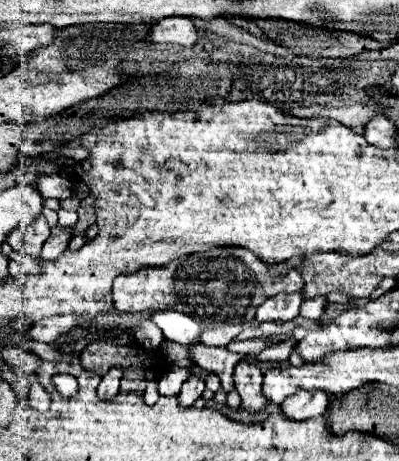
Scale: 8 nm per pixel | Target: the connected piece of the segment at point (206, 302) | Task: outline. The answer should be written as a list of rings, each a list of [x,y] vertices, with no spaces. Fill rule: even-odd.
[[[244,249],[244,257],[206,257],[202,253],[192,253],[192,255],[182,255],[182,257],[174,259],[166,267],[140,267],[138,271],[122,273],[114,279],[112,299],[114,299],[114,307],[118,311],[174,309],[174,311],[180,311],[180,313],[186,313],[186,315],[194,317],[194,321],[198,321],[198,323],[202,323],[202,321],[244,323],[244,321],[254,319],[256,307],[262,305],[268,297],[274,297],[282,291],[286,291],[286,293],[302,291],[302,287],[304,287],[302,275],[298,275],[296,267],[288,269],[286,275],[278,277],[278,275],[272,273],[272,265],[262,263],[262,259],[258,259],[258,255]]]

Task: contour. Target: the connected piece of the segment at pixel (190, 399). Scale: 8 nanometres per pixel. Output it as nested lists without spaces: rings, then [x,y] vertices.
[[[190,375],[184,383],[182,383],[182,389],[180,389],[180,395],[178,395],[178,401],[182,407],[190,407],[204,391],[204,381],[198,377],[198,375]]]

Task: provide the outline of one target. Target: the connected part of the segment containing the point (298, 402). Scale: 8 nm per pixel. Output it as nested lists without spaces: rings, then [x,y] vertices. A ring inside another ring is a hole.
[[[296,391],[294,395],[286,397],[280,409],[288,419],[304,421],[324,415],[328,409],[328,397],[324,391]]]

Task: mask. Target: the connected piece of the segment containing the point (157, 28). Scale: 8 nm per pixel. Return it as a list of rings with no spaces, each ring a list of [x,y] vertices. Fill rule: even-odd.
[[[166,17],[152,25],[150,41],[152,43],[178,43],[178,45],[194,45],[198,39],[198,31],[190,17]]]

